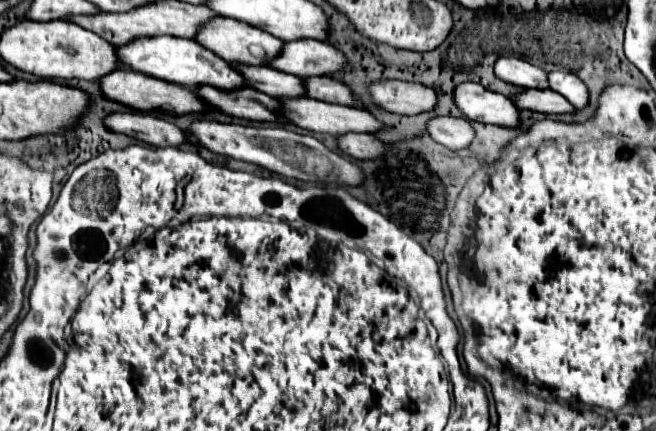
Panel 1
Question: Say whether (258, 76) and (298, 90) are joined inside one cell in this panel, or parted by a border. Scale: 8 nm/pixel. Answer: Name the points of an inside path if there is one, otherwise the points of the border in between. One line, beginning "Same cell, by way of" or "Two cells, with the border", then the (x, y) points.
Same cell, by way of (278, 81)

